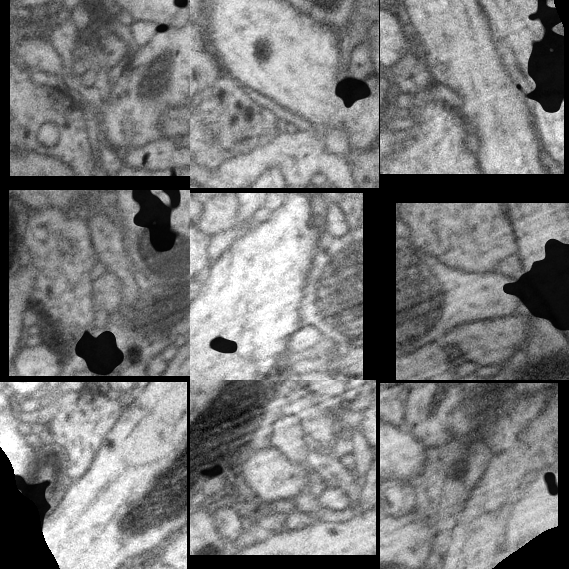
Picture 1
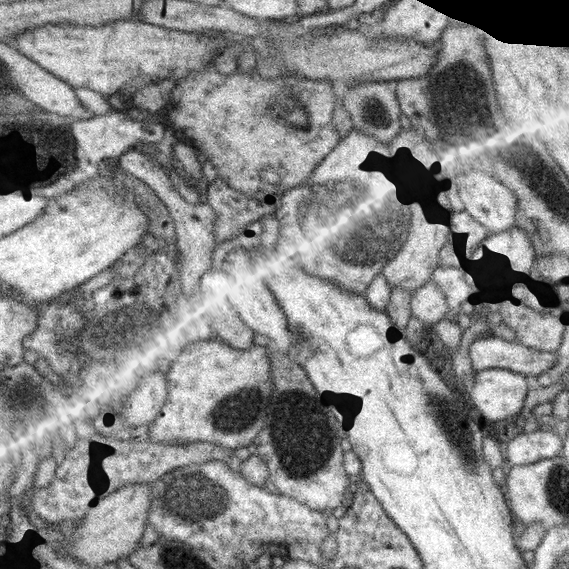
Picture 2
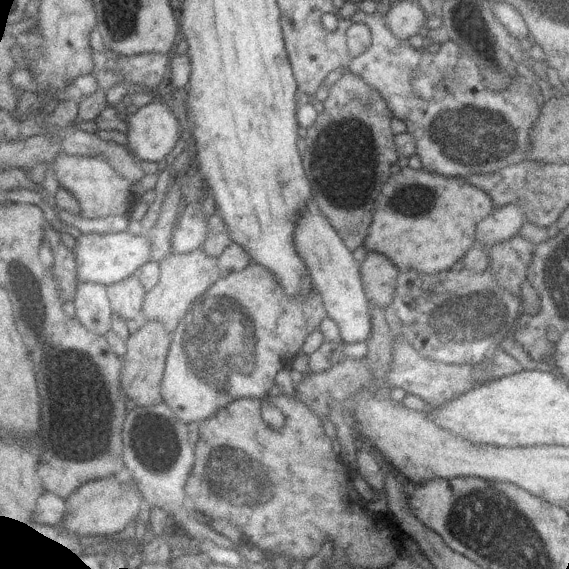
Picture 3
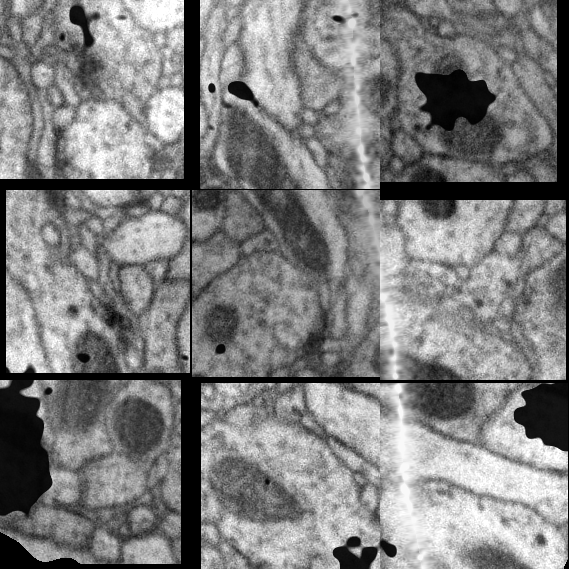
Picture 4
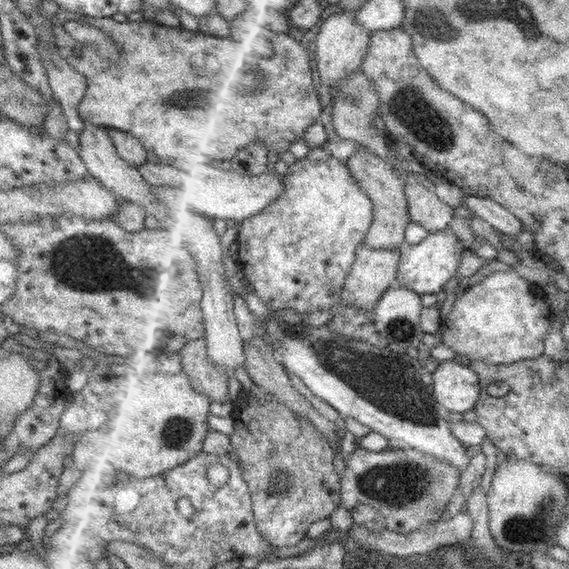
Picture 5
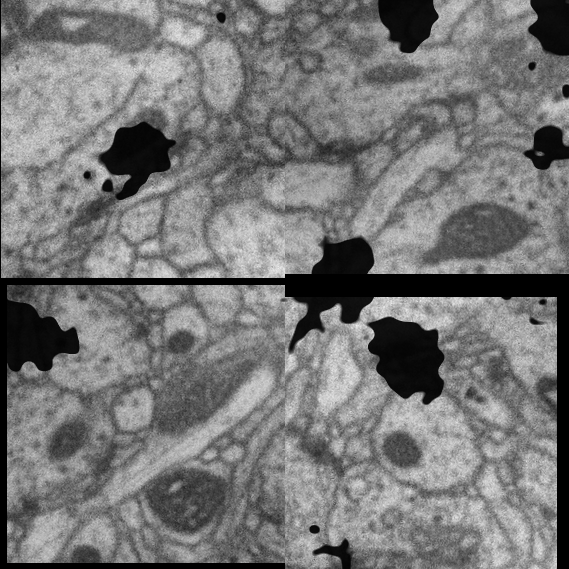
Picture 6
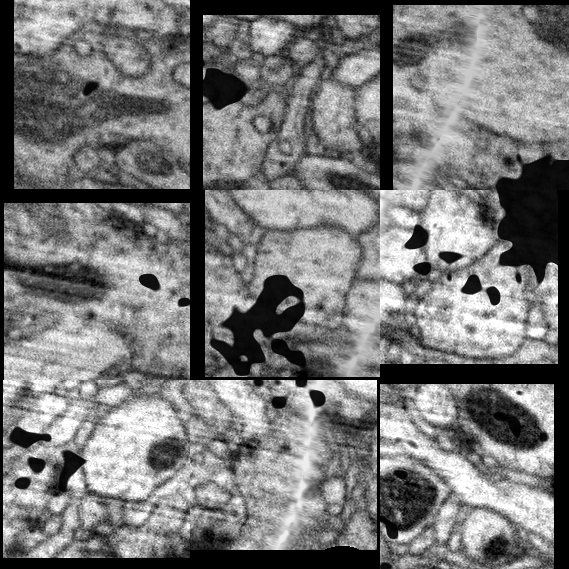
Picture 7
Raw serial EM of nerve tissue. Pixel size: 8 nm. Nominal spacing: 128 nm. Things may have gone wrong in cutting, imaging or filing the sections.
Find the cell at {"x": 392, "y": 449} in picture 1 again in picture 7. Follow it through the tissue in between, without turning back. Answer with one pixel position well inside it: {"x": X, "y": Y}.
{"x": 400, "y": 254}

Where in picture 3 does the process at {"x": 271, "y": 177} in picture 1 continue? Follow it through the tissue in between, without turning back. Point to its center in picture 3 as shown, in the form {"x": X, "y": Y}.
{"x": 333, "y": 270}

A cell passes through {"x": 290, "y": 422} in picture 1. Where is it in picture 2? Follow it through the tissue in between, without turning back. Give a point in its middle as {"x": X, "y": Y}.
{"x": 490, "y": 352}

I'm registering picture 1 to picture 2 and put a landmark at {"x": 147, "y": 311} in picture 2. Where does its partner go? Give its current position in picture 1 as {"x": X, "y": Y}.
{"x": 221, "y": 138}

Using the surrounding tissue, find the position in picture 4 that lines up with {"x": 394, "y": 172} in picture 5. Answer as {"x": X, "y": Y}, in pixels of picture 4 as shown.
{"x": 150, "y": 335}

